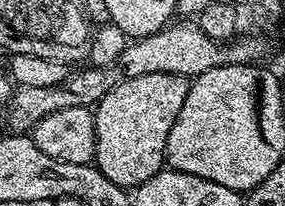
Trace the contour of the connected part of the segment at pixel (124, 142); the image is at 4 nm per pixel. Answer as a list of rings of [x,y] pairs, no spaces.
[[[162,71],[118,82],[96,100],[97,153],[95,166],[115,185],[136,189],[154,179],[166,166],[167,139],[183,101],[187,101],[190,80]]]

